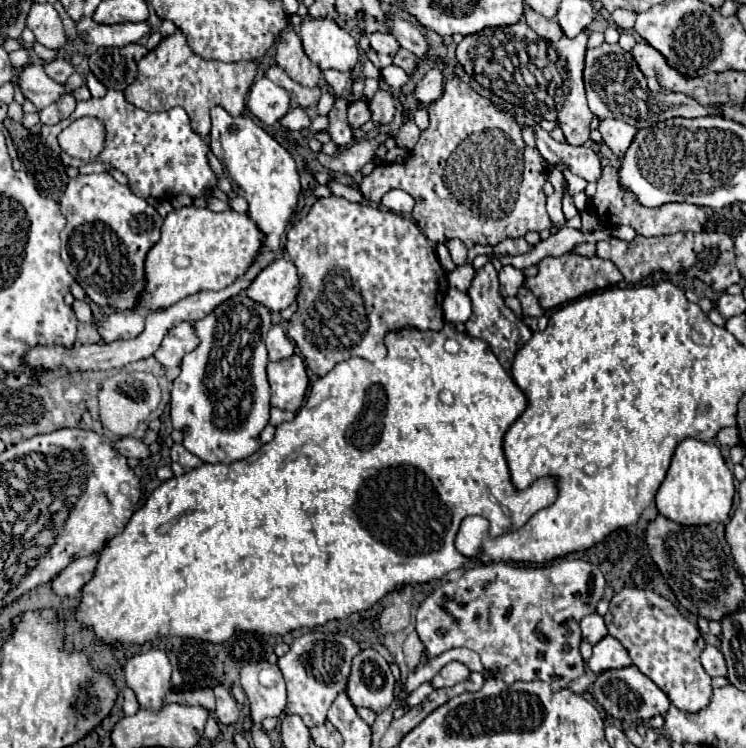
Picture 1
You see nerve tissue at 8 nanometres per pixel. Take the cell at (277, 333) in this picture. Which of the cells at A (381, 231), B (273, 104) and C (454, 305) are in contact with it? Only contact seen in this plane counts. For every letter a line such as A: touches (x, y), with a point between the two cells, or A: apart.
A: touches (289, 339)
B: apart
C: apart

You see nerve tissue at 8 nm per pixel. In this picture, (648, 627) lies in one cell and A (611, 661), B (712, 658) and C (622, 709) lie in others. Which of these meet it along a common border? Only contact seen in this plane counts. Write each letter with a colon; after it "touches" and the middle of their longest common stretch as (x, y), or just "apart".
A: touches (623, 646)
B: touches (701, 663)
C: touches (653, 682)

